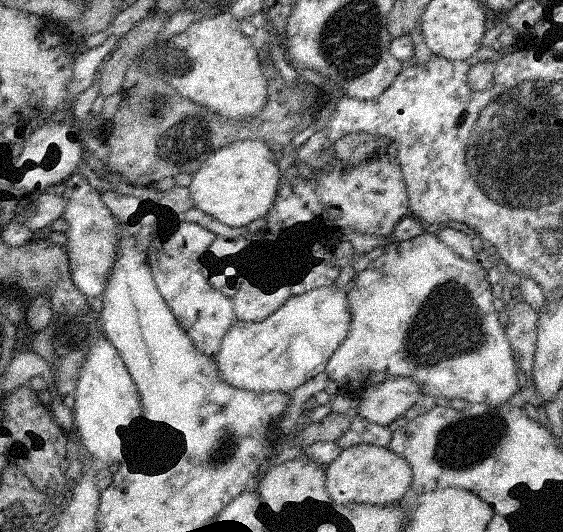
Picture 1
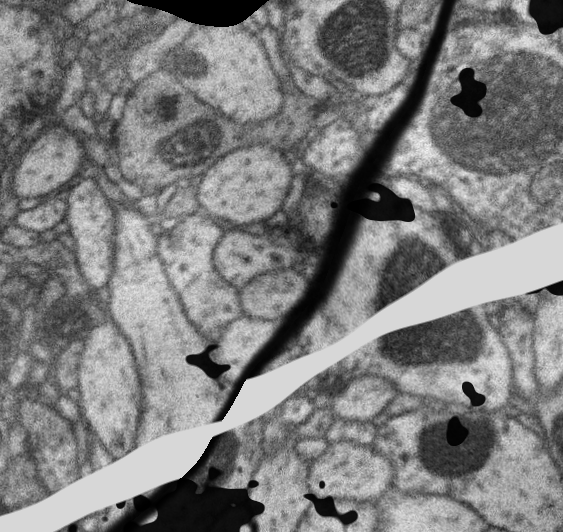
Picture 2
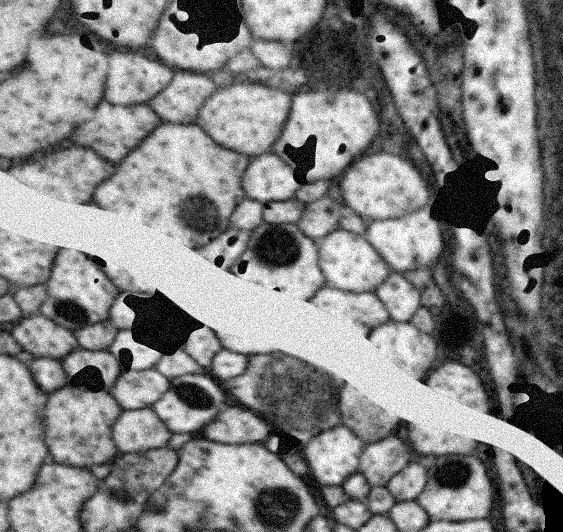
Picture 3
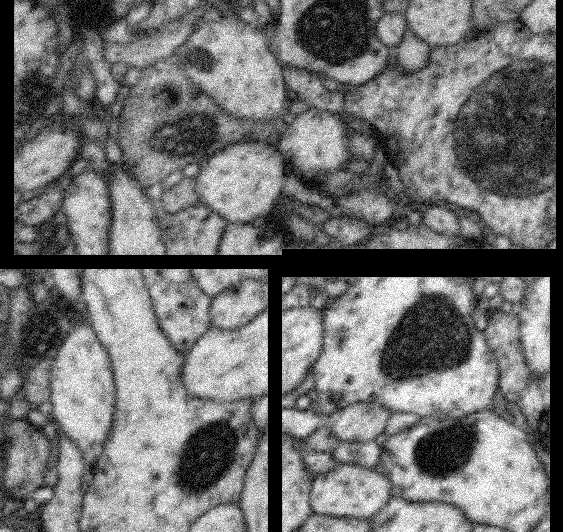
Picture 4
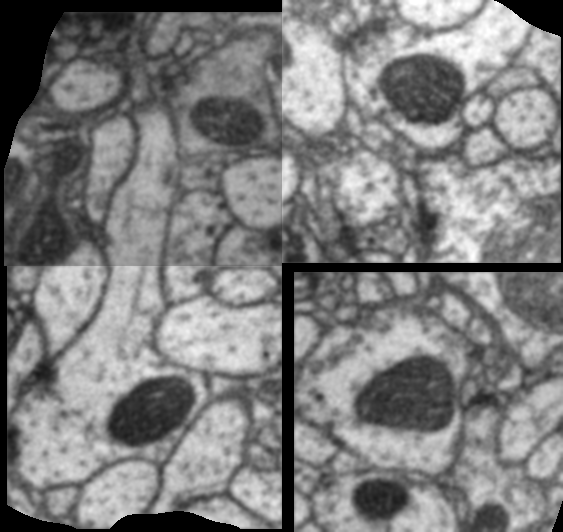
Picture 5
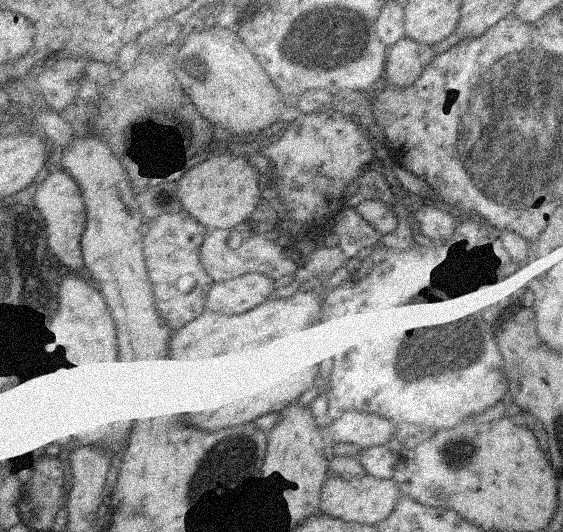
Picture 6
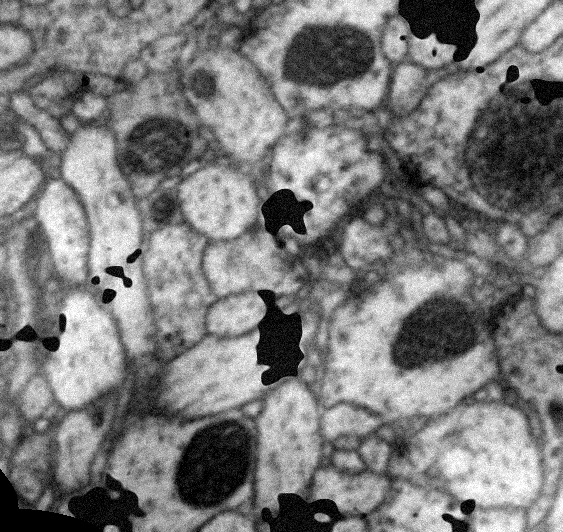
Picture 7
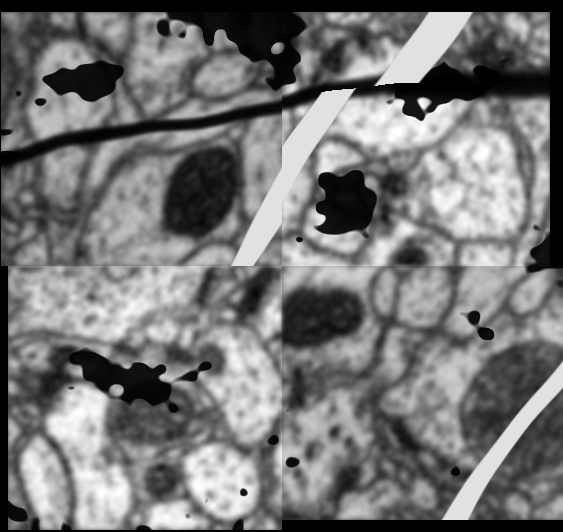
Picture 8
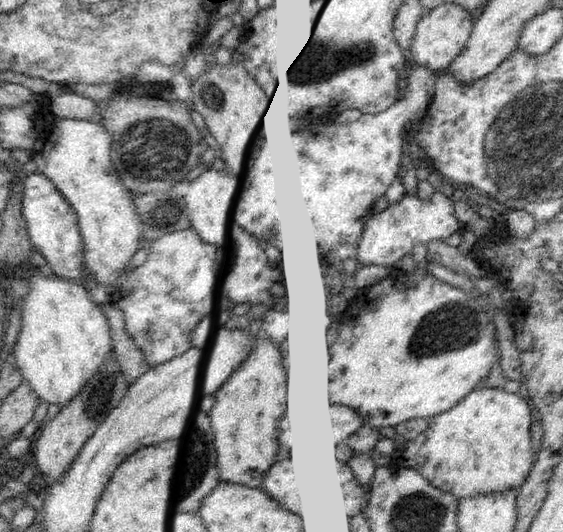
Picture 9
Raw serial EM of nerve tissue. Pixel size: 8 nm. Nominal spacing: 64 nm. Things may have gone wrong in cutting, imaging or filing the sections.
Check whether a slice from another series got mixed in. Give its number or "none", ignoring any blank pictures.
3

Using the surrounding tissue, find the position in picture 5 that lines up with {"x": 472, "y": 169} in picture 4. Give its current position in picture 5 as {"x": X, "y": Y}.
{"x": 508, "y": 282}

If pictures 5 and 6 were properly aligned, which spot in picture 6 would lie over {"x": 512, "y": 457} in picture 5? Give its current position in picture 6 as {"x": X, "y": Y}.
{"x": 560, "y": 353}

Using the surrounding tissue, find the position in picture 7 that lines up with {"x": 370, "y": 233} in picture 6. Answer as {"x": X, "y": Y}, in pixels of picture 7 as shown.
{"x": 374, "y": 245}

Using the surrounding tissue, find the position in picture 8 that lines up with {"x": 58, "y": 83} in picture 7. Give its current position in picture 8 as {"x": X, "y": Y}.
{"x": 49, "y": 344}

